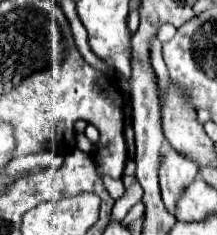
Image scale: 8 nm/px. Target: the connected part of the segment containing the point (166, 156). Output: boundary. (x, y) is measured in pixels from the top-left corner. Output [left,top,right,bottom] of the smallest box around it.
[158,147,198,213]

